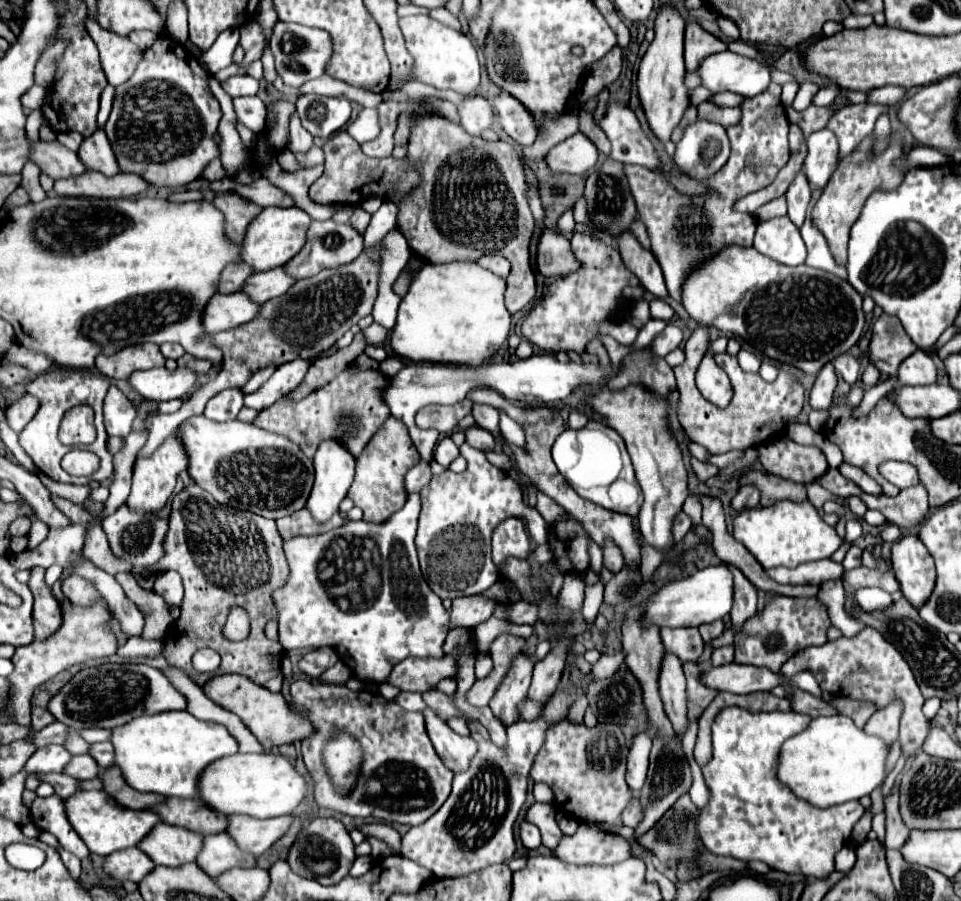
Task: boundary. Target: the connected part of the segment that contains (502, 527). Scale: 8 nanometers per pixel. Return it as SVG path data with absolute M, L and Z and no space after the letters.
M504 519L492 535L492 557L494 563L504 563L506 557L526 559L530 553L530 539L520 519Z

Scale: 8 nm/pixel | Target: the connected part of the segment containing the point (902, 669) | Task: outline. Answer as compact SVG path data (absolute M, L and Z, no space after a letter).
M866 627L864 631L860 631L852 639L840 637L836 641L828 641L828 643L818 645L818 647L802 649L794 657L790 657L782 665L780 671L786 677L794 675L796 671L798 673L810 671L810 673L814 673L814 677L818 677L820 687L830 691L832 695L848 695L854 699L872 701L878 707L886 707L886 703L890 703L892 697L898 695L904 701L904 713L900 719L900 743L902 743L902 751L908 757L916 755L916 751L922 747L922 743L928 735L930 721L922 713L924 695L914 679L914 673L910 671L906 659L898 653L898 649L894 645L890 645L872 627Z

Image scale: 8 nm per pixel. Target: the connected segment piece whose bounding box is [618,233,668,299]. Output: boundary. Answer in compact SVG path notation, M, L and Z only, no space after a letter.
M626 233L626 237L622 237L618 245L620 245L620 255L624 259L624 265L640 279L640 285L646 291L650 291L654 297L660 297L660 299L668 297L662 269L658 261L654 261L654 255L642 249L632 233Z

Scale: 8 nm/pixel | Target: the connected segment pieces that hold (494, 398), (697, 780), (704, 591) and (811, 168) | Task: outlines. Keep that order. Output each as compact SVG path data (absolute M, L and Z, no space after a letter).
M474 389L474 393L468 393L468 399L472 403L486 403L486 405L494 405L498 409L504 409L506 399L498 397L498 393L494 393L492 389Z
M690 757L692 761L692 767L694 767L694 783L690 787L690 799L698 807L702 808L708 803L708 793L706 793L706 783L702 781L702 775L700 775L700 765Z
M720 563L700 569L686 579L664 585L660 591L654 593L654 597L650 597L650 607L646 605L646 609L650 609L650 621L654 621L658 627L660 625L700 627L704 623L724 619L732 609L732 599L734 599L734 577L728 565Z
M828 129L814 131L808 137L808 155L804 159L804 169L812 189L824 189L828 177L838 165L838 159L838 147L834 135L828 133Z

